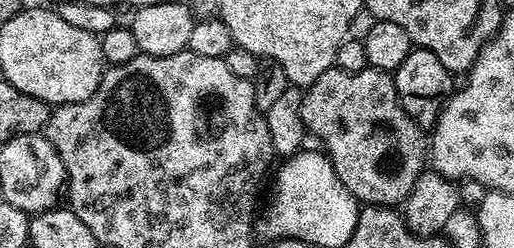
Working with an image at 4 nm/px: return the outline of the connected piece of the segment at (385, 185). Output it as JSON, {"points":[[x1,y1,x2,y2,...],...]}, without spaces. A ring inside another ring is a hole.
{"points":[[334,67,323,71,315,83,304,90,301,98,301,121,306,130,322,141,329,162,335,167,335,175,351,191,362,206,400,206,409,198,421,173,427,169,427,133,420,125,409,118,407,111,397,98,393,73,384,69,362,67,358,73,349,69]]}

